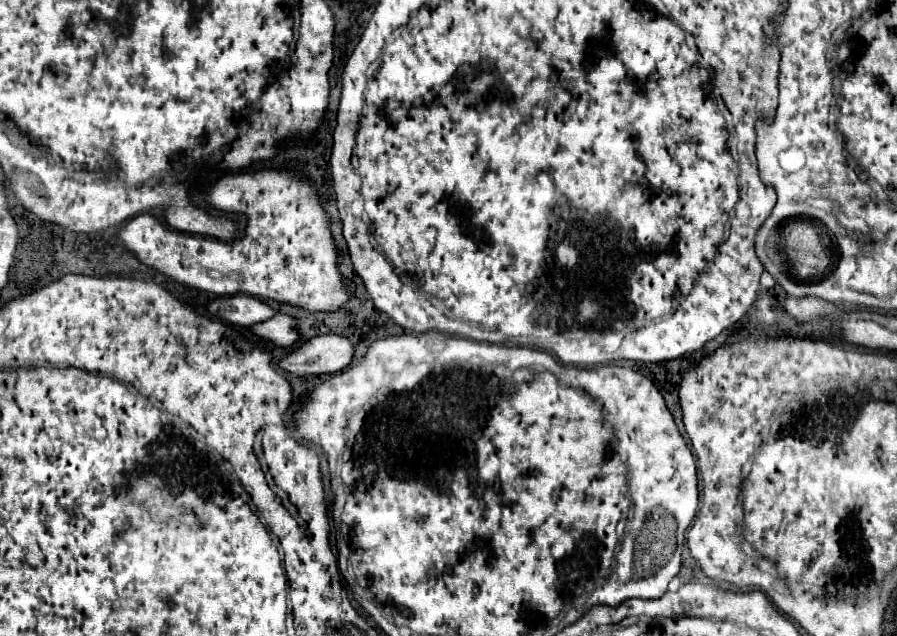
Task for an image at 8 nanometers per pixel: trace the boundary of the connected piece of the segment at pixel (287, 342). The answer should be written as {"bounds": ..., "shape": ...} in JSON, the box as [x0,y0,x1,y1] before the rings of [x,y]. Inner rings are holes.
{"bounds":[252,313,302,347],"shape":[[[278,313],[276,317],[272,317],[260,325],[254,325],[252,331],[258,337],[264,337],[280,347],[292,347],[302,339],[300,331],[296,327],[296,319],[290,315],[282,315],[282,313]]]}

